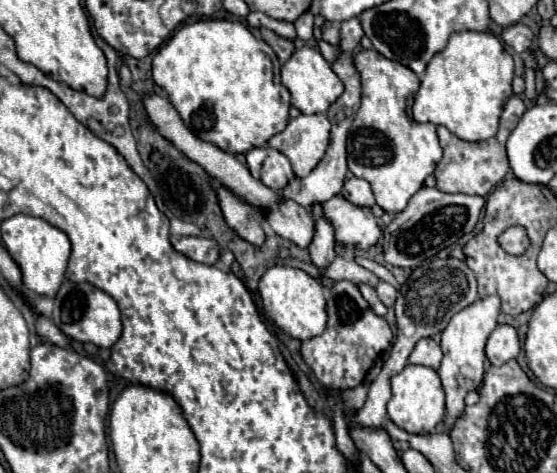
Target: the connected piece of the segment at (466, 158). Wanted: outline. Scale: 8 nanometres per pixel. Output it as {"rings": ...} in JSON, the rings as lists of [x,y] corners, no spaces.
{"rings":[[[511,96],[503,108],[501,122],[499,122],[499,132],[493,138],[487,138],[483,142],[465,142],[451,134],[445,126],[437,126],[437,136],[443,148],[443,158],[435,168],[435,188],[447,194],[471,194],[471,196],[487,196],[491,188],[495,188],[507,174],[509,162],[505,154],[505,142],[507,136],[513,132],[513,128],[519,124],[523,112],[527,110],[525,102],[519,96]]]}

